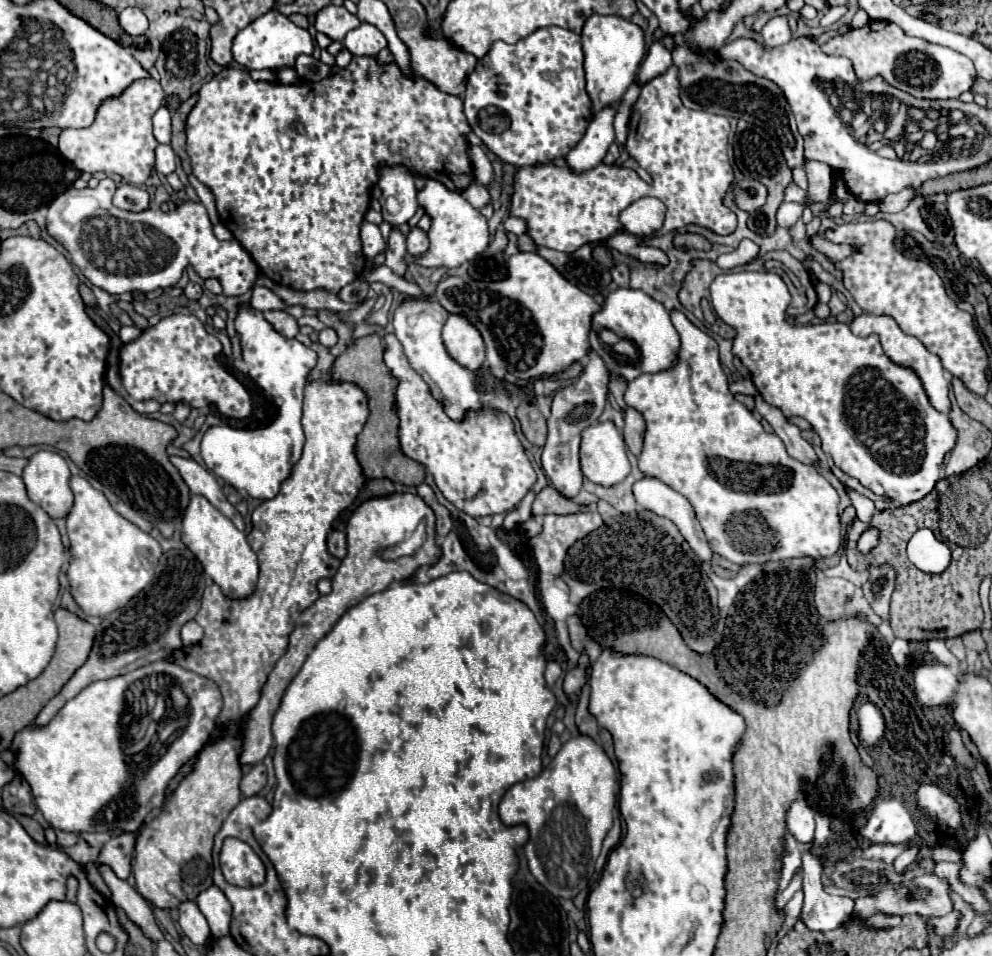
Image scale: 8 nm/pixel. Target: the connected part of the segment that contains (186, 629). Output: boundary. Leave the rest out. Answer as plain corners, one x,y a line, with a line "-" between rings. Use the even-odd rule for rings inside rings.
190,620
190,622
186,622
182,626
182,644
184,646
198,644
202,640
202,636
204,636
204,632
202,632
202,628
194,620

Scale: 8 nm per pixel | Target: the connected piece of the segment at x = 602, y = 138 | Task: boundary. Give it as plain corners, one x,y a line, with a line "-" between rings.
606,106
598,114
594,114
594,120
590,122
584,138
566,156
568,166
572,166
576,172
584,172
598,166
604,160
610,144
614,142
614,116
616,106

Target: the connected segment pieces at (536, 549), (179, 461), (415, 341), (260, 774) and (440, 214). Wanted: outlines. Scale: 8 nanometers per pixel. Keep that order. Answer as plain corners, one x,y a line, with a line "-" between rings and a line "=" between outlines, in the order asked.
596,510
576,512
576,514
546,514
542,518
542,532
530,538
534,560
540,572
558,574
564,564
564,554
568,546
602,524
602,518
=
172,456
170,462
178,468
178,472
182,474
184,482
190,486
190,492
192,494
200,494
204,496
214,508
222,510
224,516
228,516
238,530
244,530
246,524
244,524
244,518
238,514
238,510
226,500
226,496
222,494
222,488
220,484
216,482
216,476
212,472
208,472
204,466
200,466
196,460
186,460
186,458
178,458
178,456
=
408,300
400,304
394,310
394,334
400,340
404,354
410,362
410,366
422,376
422,380
428,384
432,396
444,406
444,412
454,420
462,422
468,412
480,410
480,398
472,382
472,374
464,370
456,360
452,360
444,348
442,342
442,328
448,320
448,312
438,302
426,302
426,300
=
254,764
242,778
240,790
244,796
254,796
266,786
266,766
264,764
=
428,180
426,188
418,192
418,202
432,216
432,228
434,230
428,230
430,248
420,256
413,257
407,254
406,264
418,264
424,268
438,268
438,266
456,268
468,260
474,260
478,254
482,254
486,250
488,240
490,240
488,222
470,202
466,202
462,198
462,194
448,190
438,180

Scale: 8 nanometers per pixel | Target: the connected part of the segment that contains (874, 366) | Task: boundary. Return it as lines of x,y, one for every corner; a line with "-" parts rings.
724,272
714,278
710,294
716,314
736,330
732,354
750,370
760,396
770,406
780,408
786,418
800,416
808,420
812,430
822,438
822,450
832,456
838,468
860,480
860,484
870,488
876,496
892,500
896,506
922,500
934,490
942,478
944,456
956,444
956,430
952,430
952,422
946,414
928,406
928,398
916,374
896,366
882,352
876,334
860,338
840,322
789,323
786,308
790,304
790,292
784,280
774,272

